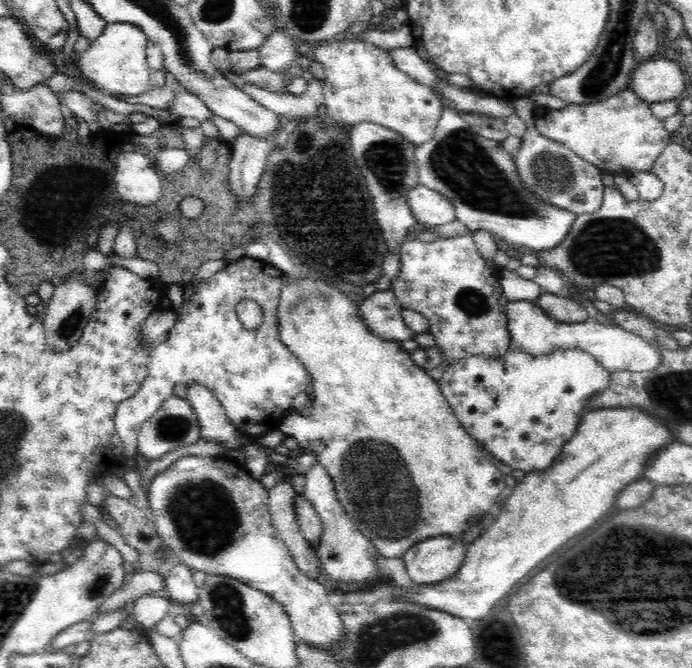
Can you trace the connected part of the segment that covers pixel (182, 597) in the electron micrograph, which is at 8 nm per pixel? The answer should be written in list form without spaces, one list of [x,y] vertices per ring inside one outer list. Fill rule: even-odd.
[[[173,561],[170,572],[164,579],[165,595],[175,603],[188,603],[198,600],[199,588],[192,579],[193,569],[185,564]]]

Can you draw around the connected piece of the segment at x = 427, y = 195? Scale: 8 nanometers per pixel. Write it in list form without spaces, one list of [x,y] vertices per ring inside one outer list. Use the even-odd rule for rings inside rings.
[[[426,186],[410,190],[408,205],[423,228],[434,229],[457,220],[452,201]]]

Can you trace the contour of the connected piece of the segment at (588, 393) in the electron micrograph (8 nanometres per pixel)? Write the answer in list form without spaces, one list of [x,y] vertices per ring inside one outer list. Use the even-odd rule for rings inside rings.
[[[568,349],[555,350],[550,354],[530,355],[526,353],[526,351],[508,350],[506,354],[498,358],[469,356],[454,364],[444,366],[443,377],[439,380],[439,387],[441,388],[441,393],[449,402],[454,414],[457,416],[457,419],[466,430],[466,433],[477,442],[477,445],[484,453],[486,452],[486,455],[491,454],[491,456],[501,460],[506,466],[528,473],[532,472],[532,470],[537,470],[537,472],[546,470],[550,464],[553,464],[554,460],[558,458],[562,446],[564,446],[568,440],[572,440],[572,436],[577,433],[581,416],[587,411],[586,404],[588,404],[596,394],[602,394],[602,392],[610,386],[610,376],[611,372],[604,368],[604,366],[598,362],[598,359],[594,358],[594,355],[590,355],[590,353],[586,351]]]

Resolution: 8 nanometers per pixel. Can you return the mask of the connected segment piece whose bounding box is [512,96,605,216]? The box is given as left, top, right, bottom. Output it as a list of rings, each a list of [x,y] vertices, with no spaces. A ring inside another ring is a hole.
[[[525,96],[517,98],[512,105],[516,115],[527,126],[526,134],[521,138],[520,151],[513,158],[525,186],[544,203],[561,210],[568,210],[576,216],[600,210],[605,192],[602,182],[603,173],[594,164],[583,160],[565,145],[539,134],[535,125],[537,105],[531,98]]]

